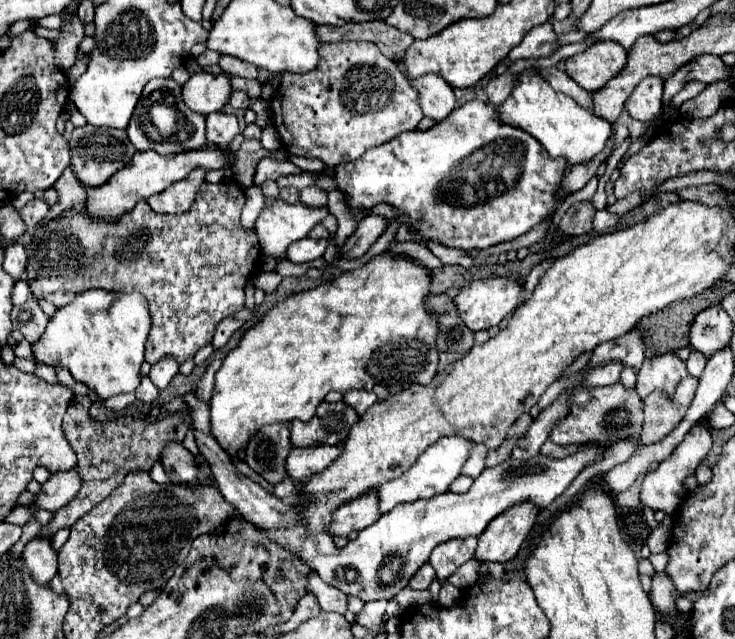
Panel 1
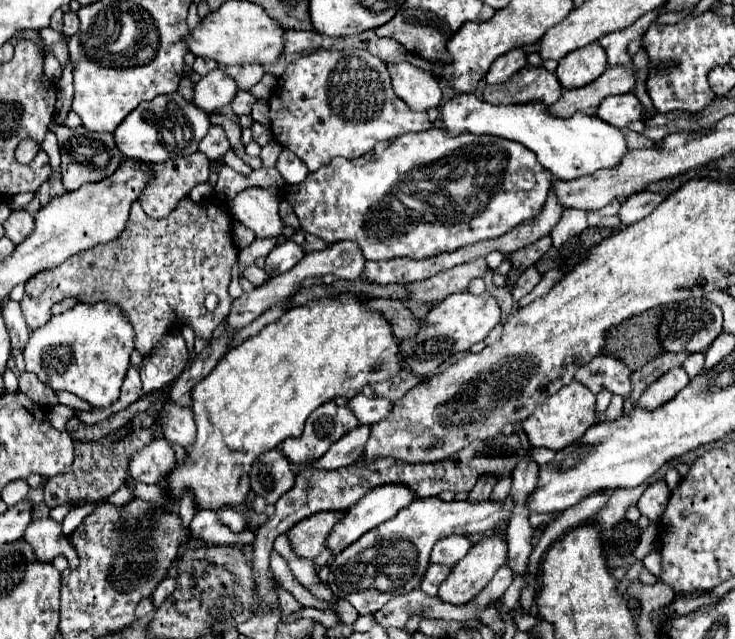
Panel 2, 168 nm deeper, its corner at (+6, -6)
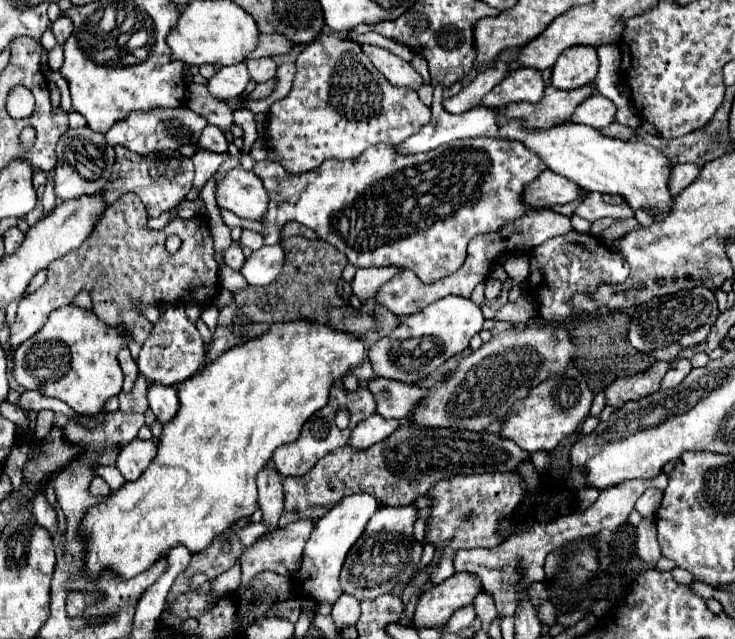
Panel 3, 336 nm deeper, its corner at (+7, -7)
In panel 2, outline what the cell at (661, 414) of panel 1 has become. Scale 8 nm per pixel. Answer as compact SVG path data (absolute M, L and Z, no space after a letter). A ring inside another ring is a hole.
M674 368L646 388L646 392L638 400L638 406L642 410L654 410L654 408L666 404L670 398L674 398L688 384L690 384L688 374L682 368Z

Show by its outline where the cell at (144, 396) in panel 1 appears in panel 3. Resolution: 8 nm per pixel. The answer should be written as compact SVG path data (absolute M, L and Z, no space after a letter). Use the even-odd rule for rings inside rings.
M121 347L117 359L119 359L119 367L121 367L123 375L125 375L125 379L123 379L123 391L129 393L131 387L133 387L133 383L135 383L135 379L137 379L137 365L135 365L135 361L133 361L133 357L131 357L131 353L129 353L127 347Z

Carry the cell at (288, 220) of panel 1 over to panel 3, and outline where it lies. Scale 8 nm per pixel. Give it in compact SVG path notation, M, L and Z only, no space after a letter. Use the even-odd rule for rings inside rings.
M233 167L223 177L217 177L215 197L221 209L229 209L235 215L253 221L265 215L269 203L269 195L261 179L243 167Z

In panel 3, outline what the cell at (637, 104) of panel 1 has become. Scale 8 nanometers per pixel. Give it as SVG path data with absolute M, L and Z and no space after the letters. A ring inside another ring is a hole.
M591 95L577 107L577 111L571 115L571 121L585 123L593 129L603 129L615 119L615 111L613 101L603 95Z

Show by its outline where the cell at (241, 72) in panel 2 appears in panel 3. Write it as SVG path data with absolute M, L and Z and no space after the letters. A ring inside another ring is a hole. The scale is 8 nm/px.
M263 57L263 59L251 59L247 61L251 79L255 83L265 83L267 79L273 79L277 73L277 63L271 57Z

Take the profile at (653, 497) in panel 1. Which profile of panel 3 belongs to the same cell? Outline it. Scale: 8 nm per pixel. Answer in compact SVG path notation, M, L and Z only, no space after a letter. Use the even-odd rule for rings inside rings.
M647 489L635 503L635 509L641 513L641 517L655 517L657 507L661 505L663 491L659 489Z

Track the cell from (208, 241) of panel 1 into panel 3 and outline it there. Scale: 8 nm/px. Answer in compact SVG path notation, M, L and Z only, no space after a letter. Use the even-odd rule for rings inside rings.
M125 193L117 203L107 207L85 243L77 251L55 259L49 265L47 283L33 295L27 295L19 301L17 319L11 325L9 345L17 349L23 341L41 329L45 317L53 309L73 303L81 291L89 293L93 301L93 313L101 321L105 321L109 327L123 323L129 339L137 343L145 343L151 333L151 323L137 311L135 301L141 301L143 305L181 301L207 307L219 289L219 265L215 261L213 237L209 227L203 223L203 217L193 217L189 221L173 219L161 231L149 231L145 221L145 207L133 193ZM169 233L179 235L183 241L175 255L169 255L165 249Z

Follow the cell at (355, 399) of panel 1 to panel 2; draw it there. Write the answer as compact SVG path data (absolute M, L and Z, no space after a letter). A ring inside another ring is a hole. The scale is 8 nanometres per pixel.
M358 394L348 402L348 408L354 412L354 416L360 420L362 426L372 426L378 420L386 418L390 412L390 406L392 406L390 400L384 400L384 398L372 400L372 398L366 398L364 394Z

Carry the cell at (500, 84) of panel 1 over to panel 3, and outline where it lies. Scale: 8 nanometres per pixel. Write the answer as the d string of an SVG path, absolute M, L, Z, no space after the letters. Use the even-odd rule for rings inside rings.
M515 69L483 97L483 105L489 109L503 109L505 105L519 101L537 103L537 99L543 97L543 89L545 83L539 69Z

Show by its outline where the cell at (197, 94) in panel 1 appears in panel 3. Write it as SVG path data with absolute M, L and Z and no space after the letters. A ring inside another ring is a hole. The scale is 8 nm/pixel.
M237 63L237 65L221 67L221 71L213 79L207 81L207 87L217 99L229 101L229 99L241 97L249 81L251 81L251 75L245 63Z

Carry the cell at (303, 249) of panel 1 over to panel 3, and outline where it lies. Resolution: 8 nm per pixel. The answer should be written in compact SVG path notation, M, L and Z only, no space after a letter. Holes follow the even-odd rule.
M279 243L271 247L261 247L245 259L241 267L241 275L249 285L263 287L269 285L279 275L283 263L285 263L285 253Z

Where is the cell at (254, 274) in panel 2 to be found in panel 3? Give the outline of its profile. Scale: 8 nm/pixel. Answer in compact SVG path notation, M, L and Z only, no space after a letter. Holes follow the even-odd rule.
M233 241L231 243L231 247L227 249L227 251L223 251L223 261L225 261L225 265L229 265L231 269L241 269L241 265L243 265L243 261L245 261L245 255L243 255L243 251L241 251L241 247Z

